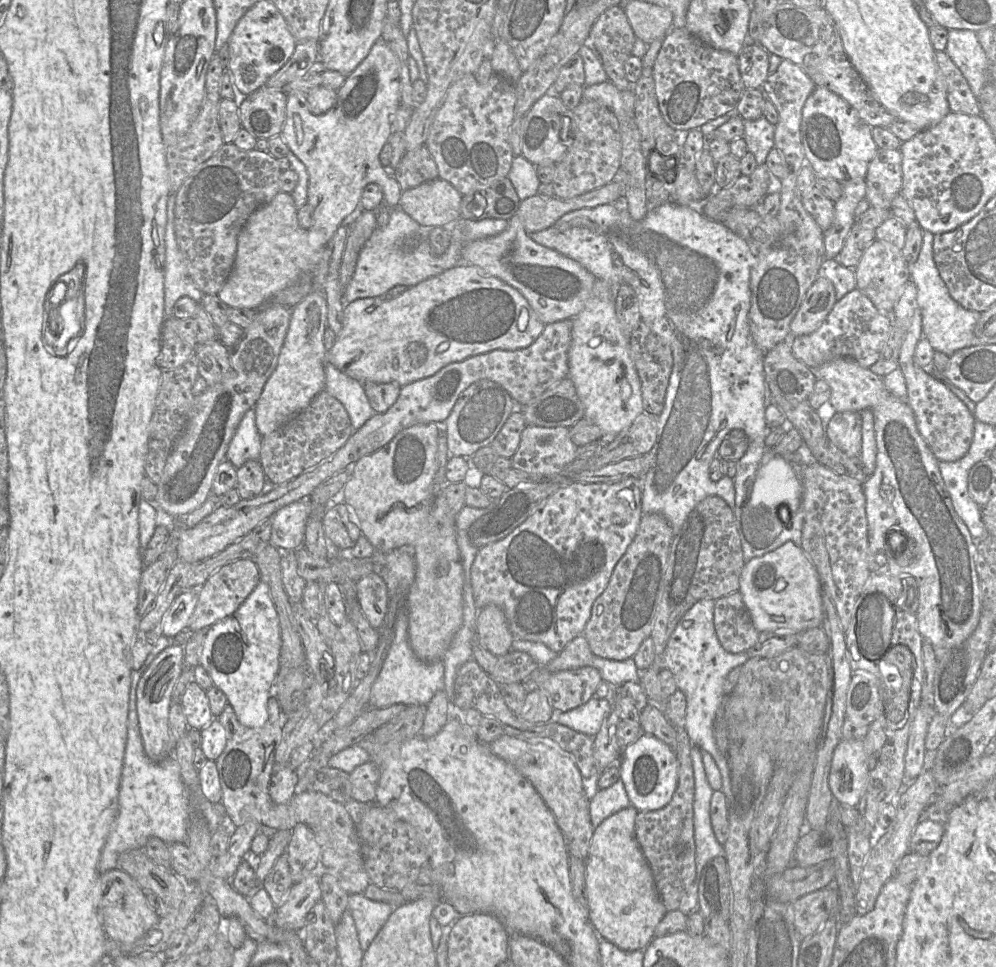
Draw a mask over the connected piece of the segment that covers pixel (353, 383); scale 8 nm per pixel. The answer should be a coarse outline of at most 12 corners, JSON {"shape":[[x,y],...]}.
{"shape":[[326,361],[324,390],[354,431],[376,413],[364,384]]}

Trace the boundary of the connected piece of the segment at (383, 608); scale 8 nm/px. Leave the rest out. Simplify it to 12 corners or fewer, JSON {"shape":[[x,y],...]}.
{"shape":[[376,573],[355,583],[370,626],[380,630],[388,608],[386,583]]}

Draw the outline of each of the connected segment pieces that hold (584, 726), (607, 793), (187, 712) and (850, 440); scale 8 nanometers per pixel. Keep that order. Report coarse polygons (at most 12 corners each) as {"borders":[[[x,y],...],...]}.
{"borders":[[[593,696],[556,723],[594,737],[611,700]],[[619,779],[589,803],[593,829],[631,805]],[[187,685],[181,706],[189,728],[214,718],[206,691]],[[839,412],[826,437],[850,457],[861,458],[859,412]]]}

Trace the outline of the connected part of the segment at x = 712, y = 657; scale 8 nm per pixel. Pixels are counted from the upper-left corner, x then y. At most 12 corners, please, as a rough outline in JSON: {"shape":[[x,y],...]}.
{"shape":[[715,600],[695,603],[674,629],[658,668],[687,700],[684,729],[710,753],[733,802],[714,724],[729,672],[749,659],[727,652]]}

